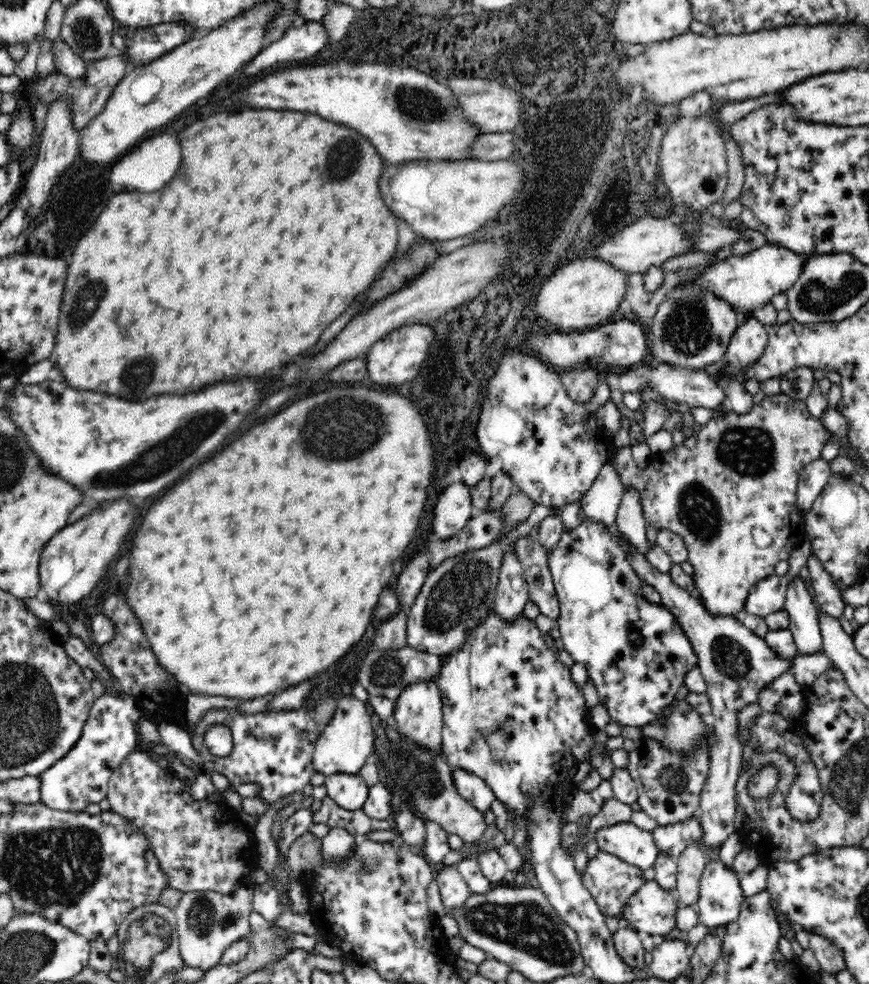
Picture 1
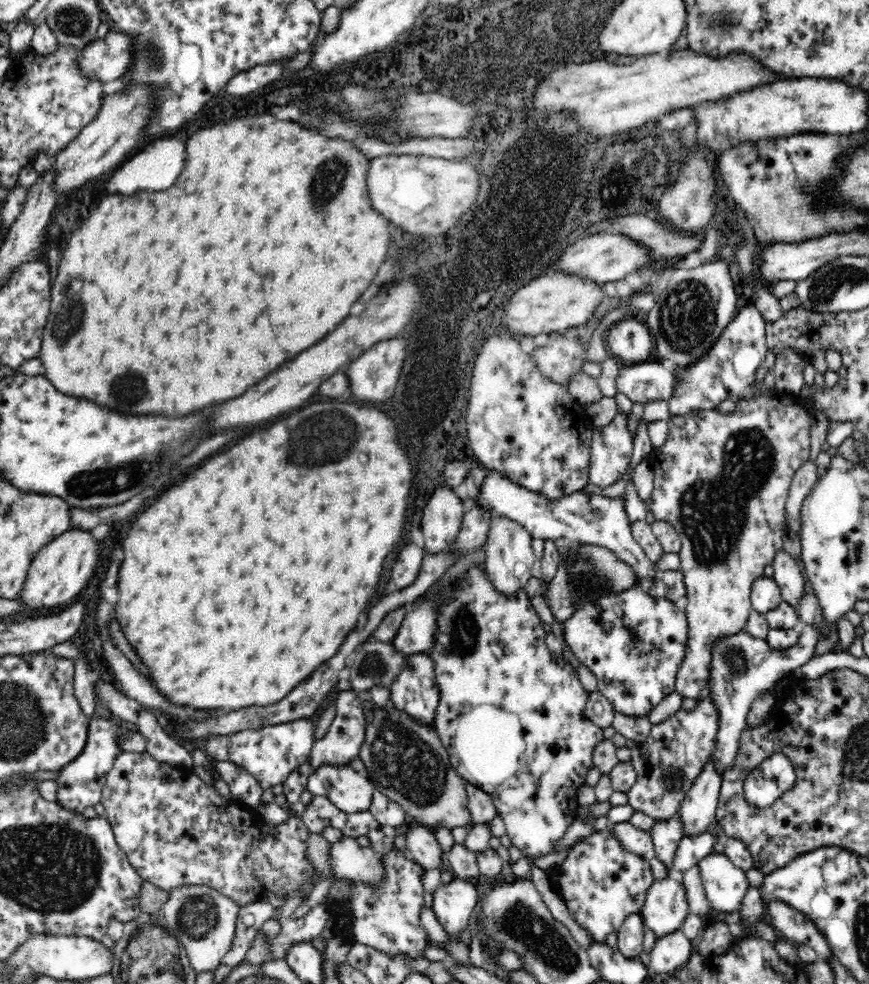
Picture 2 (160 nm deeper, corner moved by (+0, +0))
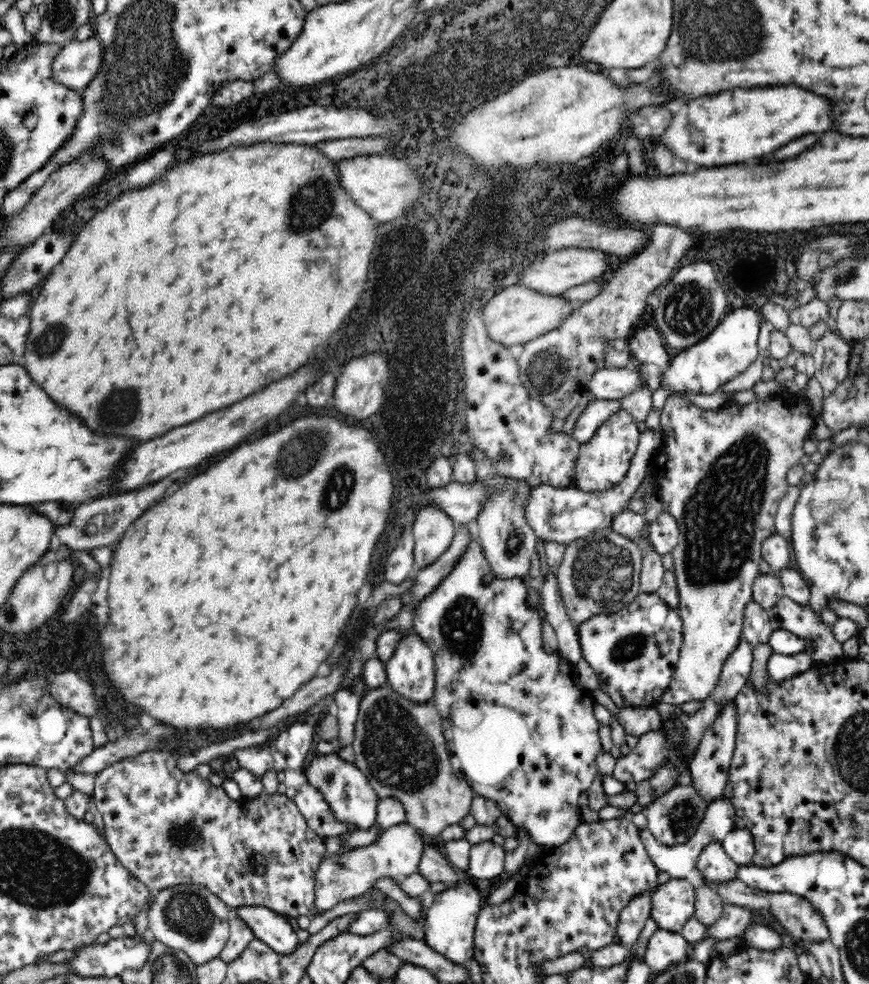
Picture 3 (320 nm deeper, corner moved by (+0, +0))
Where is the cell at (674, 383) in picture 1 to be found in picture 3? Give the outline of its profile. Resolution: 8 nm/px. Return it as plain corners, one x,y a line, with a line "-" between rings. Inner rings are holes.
606,366
597,370
587,382
586,390
596,400
616,401
643,384
638,371

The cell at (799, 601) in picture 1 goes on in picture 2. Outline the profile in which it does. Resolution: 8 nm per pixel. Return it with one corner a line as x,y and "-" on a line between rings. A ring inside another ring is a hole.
782,548
775,553
772,578
781,588
781,597
798,610
798,598
804,594
804,572
800,562

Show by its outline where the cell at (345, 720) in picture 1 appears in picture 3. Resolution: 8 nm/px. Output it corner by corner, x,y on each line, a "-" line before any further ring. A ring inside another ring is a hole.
349,688
337,689
332,695
338,707
337,719
340,732
339,737
334,742
338,748
351,744
351,741
354,740
354,724
356,724
356,718
358,718
360,697

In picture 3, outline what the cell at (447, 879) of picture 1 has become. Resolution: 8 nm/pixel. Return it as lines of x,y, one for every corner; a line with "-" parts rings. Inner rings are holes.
467,881
454,888
446,888
437,894
430,906
424,910
424,916
422,918
422,932
426,945
436,951
436,953
448,958
452,963
467,968
468,962
474,960
474,933
480,909
483,907
481,902
482,898
478,890
475,889
472,882
467,883

